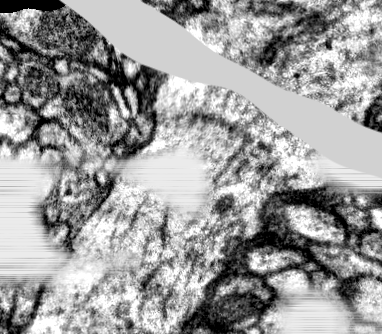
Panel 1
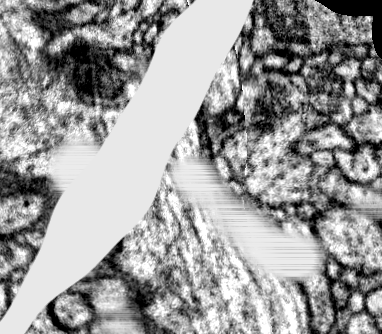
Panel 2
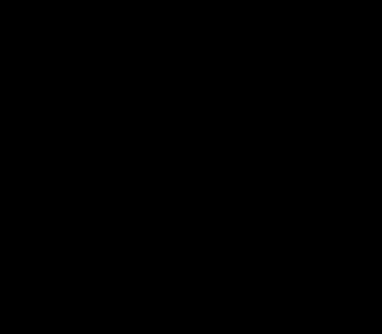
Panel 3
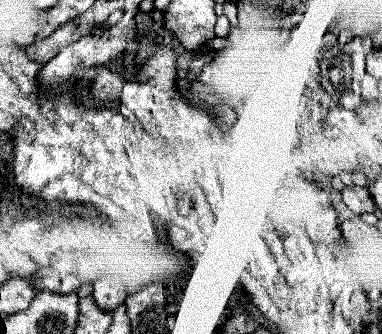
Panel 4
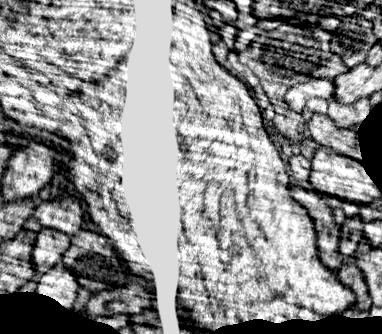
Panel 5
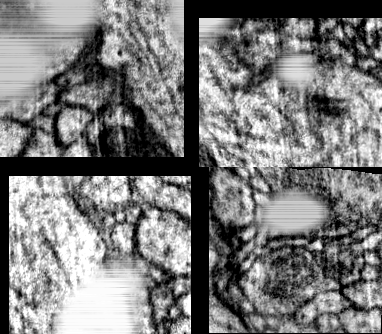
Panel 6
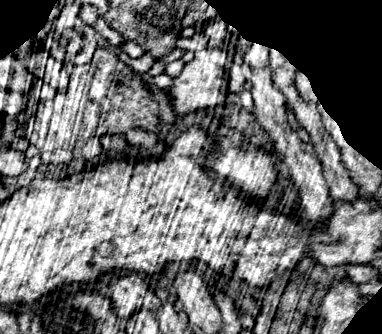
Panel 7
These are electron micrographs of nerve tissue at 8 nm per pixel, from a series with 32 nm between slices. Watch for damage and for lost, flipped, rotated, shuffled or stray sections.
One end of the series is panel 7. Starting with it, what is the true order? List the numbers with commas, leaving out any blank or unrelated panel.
7, 4, 2, 6, 1, 5

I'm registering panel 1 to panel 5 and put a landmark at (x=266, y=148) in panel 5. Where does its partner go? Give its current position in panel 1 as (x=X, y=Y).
(x=102, y=214)

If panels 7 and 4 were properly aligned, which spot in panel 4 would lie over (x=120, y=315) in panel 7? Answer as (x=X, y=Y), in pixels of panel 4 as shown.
(x=136, y=290)

